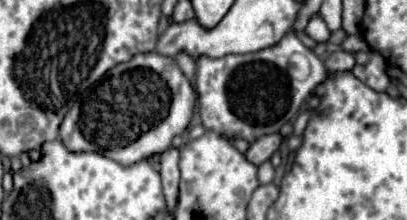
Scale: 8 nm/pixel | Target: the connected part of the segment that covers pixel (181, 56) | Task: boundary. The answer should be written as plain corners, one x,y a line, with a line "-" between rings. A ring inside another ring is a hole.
183,50
175,56
175,60
177,60
179,68
183,70
183,74
185,74
187,78
193,78
193,74
195,74
195,60
193,60
187,52
183,52

